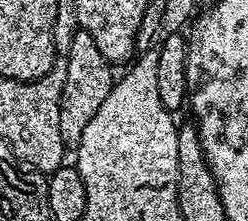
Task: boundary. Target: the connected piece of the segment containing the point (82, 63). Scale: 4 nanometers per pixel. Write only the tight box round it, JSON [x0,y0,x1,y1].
[59,29,115,145]

